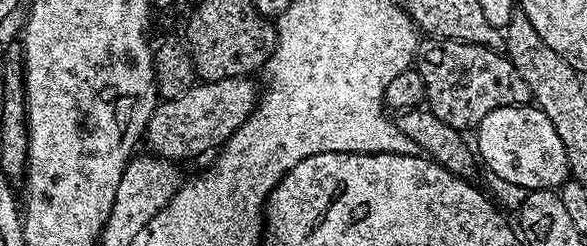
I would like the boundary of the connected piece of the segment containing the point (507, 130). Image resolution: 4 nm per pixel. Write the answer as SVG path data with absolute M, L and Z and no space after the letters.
M524 104L497 108L480 120L477 133L477 154L482 165L484 162L501 181L508 182L508 187L520 185L526 192L555 190L568 181L565 144L561 144L561 136L557 136L553 120L549 120L538 106Z

